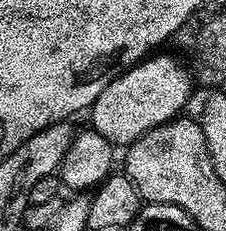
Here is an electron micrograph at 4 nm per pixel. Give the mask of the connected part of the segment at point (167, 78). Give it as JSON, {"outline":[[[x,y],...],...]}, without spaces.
{"outline":[[[161,54],[146,57],[121,75],[116,75],[111,85],[107,85],[107,89],[103,89],[103,93],[99,93],[93,102],[92,130],[98,131],[105,140],[118,148],[128,148],[143,133],[178,118],[184,112],[181,110],[186,110],[191,96],[190,72],[180,62],[177,64],[171,56]]]}

